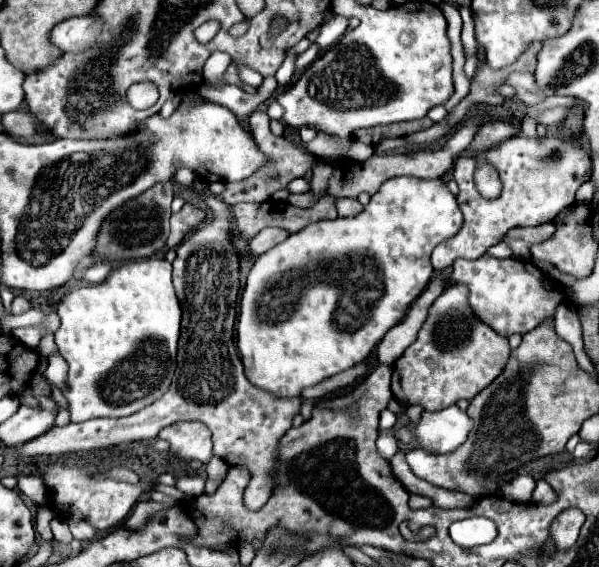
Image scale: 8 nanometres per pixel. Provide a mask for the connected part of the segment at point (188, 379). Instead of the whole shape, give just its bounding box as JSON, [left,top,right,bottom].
[16,194,302,510]

